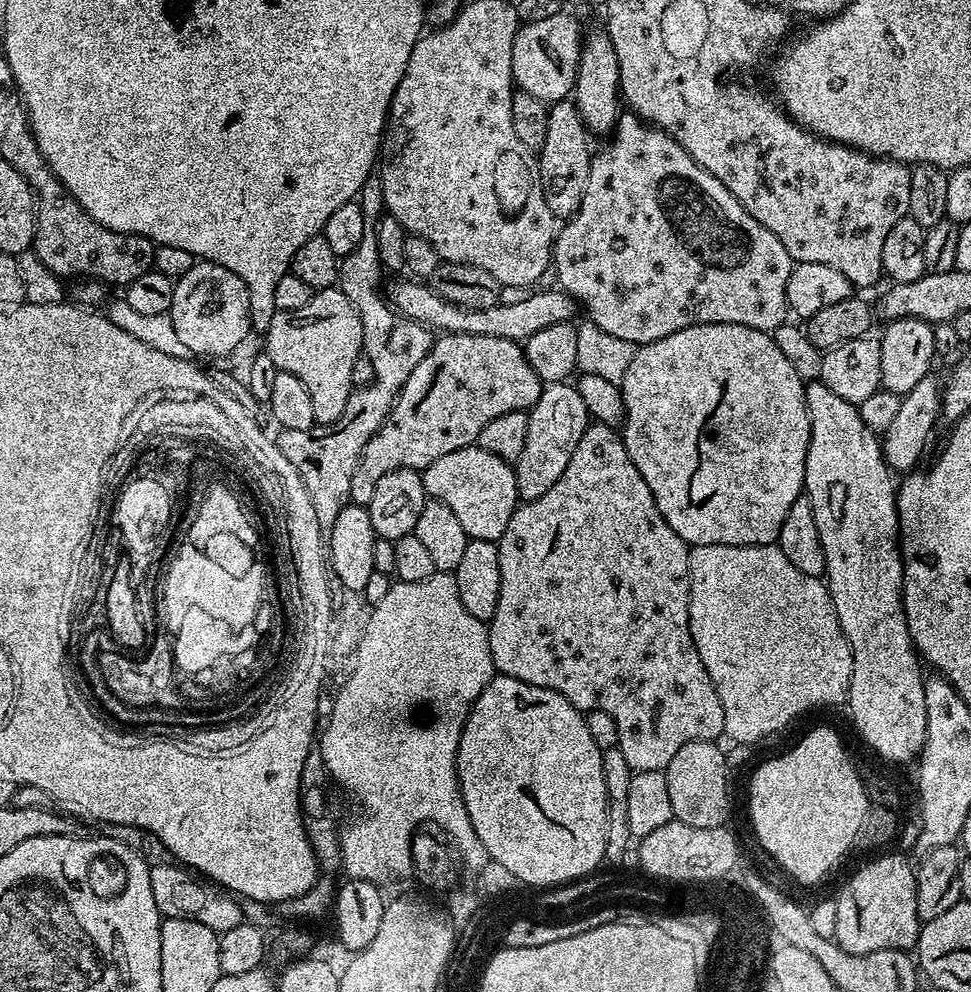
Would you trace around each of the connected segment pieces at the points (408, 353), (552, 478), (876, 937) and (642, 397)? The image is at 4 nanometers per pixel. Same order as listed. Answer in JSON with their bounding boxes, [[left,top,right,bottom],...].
[[279,230,434,534],[514,383,590,502],[834,856,922,954],[619,324,812,546]]

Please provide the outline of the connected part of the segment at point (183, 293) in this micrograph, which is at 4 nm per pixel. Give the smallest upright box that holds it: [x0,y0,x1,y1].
[170,262,252,357]

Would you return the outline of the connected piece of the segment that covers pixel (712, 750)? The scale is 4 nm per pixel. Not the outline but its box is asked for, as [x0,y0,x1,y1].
[663,740,729,828]

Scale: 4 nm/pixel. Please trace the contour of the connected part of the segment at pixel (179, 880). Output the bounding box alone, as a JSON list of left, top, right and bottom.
[148,862,245,934]

